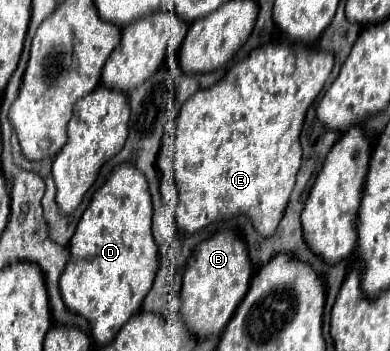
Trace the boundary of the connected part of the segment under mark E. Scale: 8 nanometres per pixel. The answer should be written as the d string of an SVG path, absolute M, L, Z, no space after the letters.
M288 43L264 45L234 65L216 85L194 93L182 105L172 141L172 181L178 191L176 221L186 235L234 215L250 217L262 237L270 237L276 231L300 169L300 129L306 111L330 77L332 65L332 53L322 49L316 51L306 45L292 47Z

